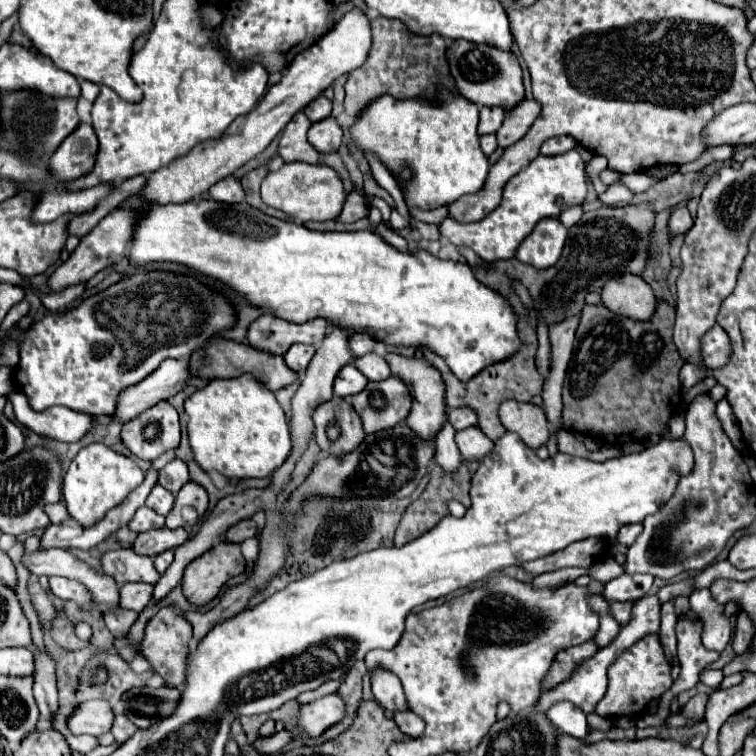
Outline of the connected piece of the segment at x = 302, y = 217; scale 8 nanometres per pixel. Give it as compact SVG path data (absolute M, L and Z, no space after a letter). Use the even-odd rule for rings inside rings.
M286 163L278 171L270 171L262 181L262 201L274 209L284 211L288 217L300 223L336 219L342 211L344 199L346 195L342 189L342 181L338 173L328 165Z

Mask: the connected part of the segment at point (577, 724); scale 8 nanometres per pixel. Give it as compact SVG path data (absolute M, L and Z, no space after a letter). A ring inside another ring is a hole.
M566 701L558 703L558 705L552 705L548 711L546 711L548 719L554 723L556 729L560 729L562 733L566 735L572 735L572 737L578 737L578 739L584 739L588 733L590 733L590 725L586 721L586 715L582 713L582 709L578 709L576 705L570 705Z

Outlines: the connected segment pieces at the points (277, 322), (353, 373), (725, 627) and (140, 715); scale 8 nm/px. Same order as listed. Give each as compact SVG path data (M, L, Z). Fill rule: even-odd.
M264 313L250 325L246 339L248 339L248 345L258 351L264 351L270 355L284 355L294 343L318 345L326 337L326 329L328 329L328 321L322 321L322 319L296 325L296 323L278 319L270 313Z
M344 365L334 379L334 395L338 397L356 395L366 387L366 383L368 379L354 365Z
M696 589L690 595L690 609L704 621L704 633L702 633L704 647L722 651L732 635L730 621L728 617L724 617L722 607L710 597L708 591Z
M134 687L126 691L118 703L118 711L124 713L136 727L146 729L174 713L180 701L180 691L172 687Z

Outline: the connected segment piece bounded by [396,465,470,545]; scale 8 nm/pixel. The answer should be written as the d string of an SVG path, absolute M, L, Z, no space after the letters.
M436 465L436 467L432 469L432 479L430 479L426 491L406 509L402 521L400 521L400 525L398 525L398 529L396 529L396 545L406 545L406 543L410 543L412 539L416 539L416 537L420 537L422 533L426 533L428 529L432 529L444 515L450 513L450 511L448 511L448 501L456 499L456 501L460 501L464 507L468 507L468 505L470 505L468 487L470 487L470 473L468 473L468 469L466 469L464 465L460 465L460 469L458 469L452 477L446 475L446 473L442 473L442 469Z

